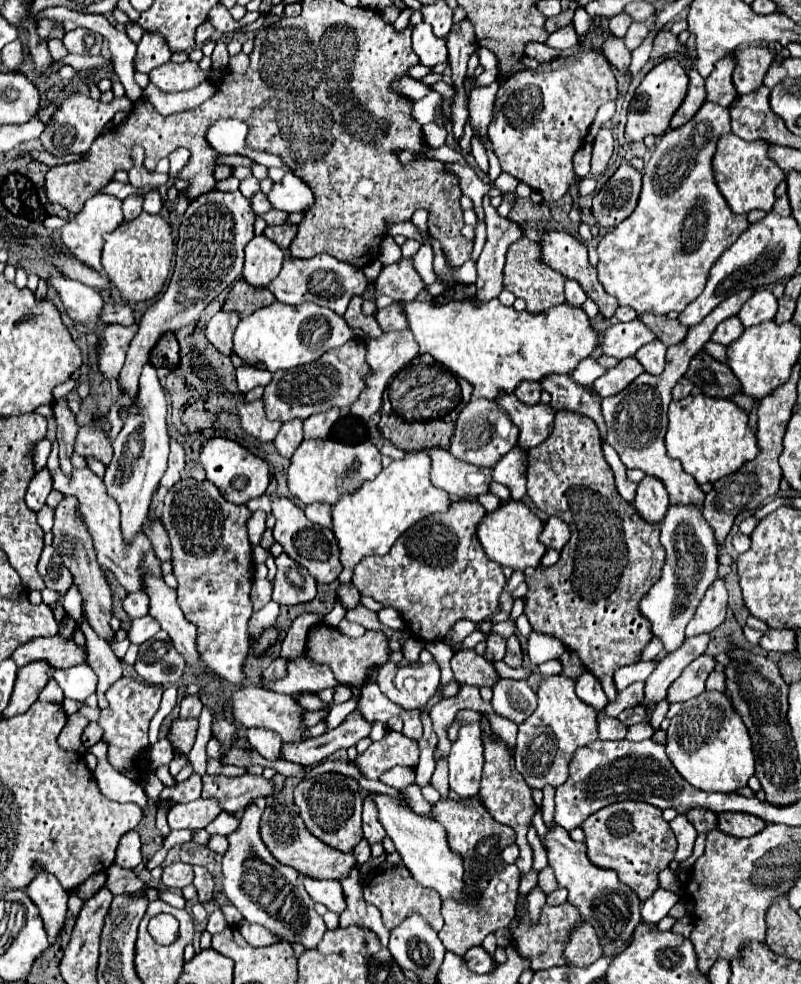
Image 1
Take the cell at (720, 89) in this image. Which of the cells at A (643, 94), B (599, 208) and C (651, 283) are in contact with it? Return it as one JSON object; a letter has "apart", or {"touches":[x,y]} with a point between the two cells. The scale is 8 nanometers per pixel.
{"A":"apart","B":"apart","C":{"touches":[718,104]}}

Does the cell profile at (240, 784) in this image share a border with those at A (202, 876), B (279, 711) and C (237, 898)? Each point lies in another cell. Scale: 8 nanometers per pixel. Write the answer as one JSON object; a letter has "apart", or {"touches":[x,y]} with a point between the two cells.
{"A":"apart","B":"apart","C":{"touches":[245,807]}}

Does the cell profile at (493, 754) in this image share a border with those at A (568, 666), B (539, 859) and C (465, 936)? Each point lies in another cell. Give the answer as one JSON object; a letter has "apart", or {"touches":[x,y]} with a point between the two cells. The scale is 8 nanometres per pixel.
{"A":"apart","B":{"touches":[530,845]},"C":{"touches":[495,819]}}

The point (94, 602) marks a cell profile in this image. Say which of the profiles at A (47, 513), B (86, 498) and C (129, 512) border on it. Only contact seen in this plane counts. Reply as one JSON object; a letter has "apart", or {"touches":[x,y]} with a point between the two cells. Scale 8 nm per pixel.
{"A":{"touches":[53,521]},"B":{"touches":[87,530]},"C":"apart"}

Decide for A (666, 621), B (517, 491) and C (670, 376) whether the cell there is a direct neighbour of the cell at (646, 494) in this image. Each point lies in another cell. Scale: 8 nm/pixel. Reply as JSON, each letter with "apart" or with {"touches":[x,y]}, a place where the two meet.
{"A":{"touches":[665,513]},"B":"apart","C":{"touches":[663,485]}}

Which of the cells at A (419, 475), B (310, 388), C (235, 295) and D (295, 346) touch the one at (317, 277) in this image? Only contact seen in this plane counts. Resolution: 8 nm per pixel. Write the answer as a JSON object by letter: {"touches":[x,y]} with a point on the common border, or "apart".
{"A":"apart","B":"apart","C":{"touches":[272,293]},"D":{"touches":[315,303]}}

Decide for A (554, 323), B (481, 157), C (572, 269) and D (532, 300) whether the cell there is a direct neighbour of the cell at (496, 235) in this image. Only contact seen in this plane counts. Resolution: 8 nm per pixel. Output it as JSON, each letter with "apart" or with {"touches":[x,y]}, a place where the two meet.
{"A":{"touches":[482,303]},"B":"apart","C":"apart","D":{"touches":[505,260]}}

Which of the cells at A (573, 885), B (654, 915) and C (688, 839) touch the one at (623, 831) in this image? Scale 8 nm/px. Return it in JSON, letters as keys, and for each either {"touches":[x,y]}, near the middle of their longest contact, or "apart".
{"A":{"touches":[613,871]},"B":{"touches":[650,895]},"C":{"touches":[675,839]}}

